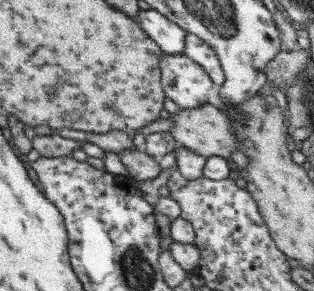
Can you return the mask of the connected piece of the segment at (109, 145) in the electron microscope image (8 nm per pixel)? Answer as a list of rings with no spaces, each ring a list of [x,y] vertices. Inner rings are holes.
[[[64,128],[58,129],[55,133],[64,138],[99,145],[106,152],[113,152],[117,155],[120,155],[124,151],[135,149],[132,137],[128,136],[125,132],[96,134],[88,131],[82,132]]]

